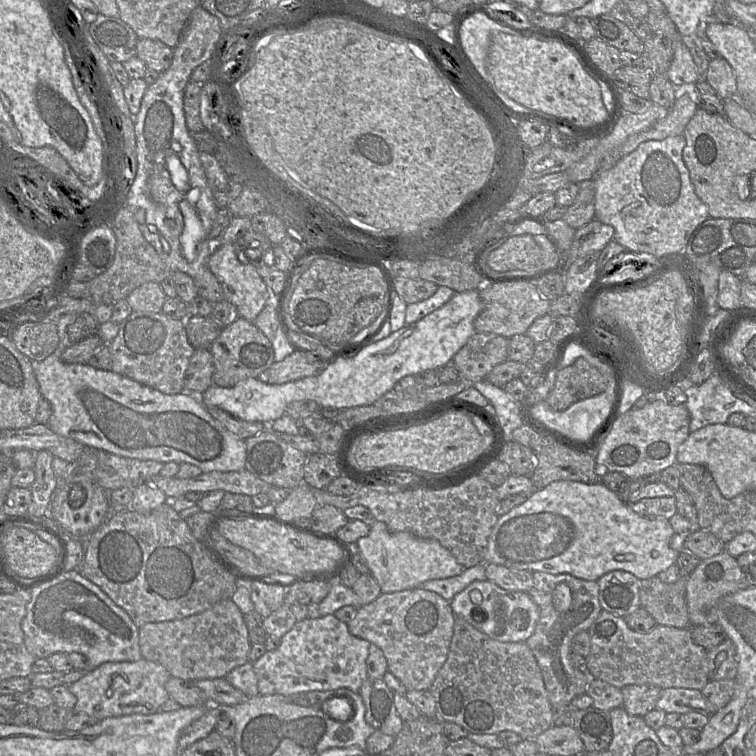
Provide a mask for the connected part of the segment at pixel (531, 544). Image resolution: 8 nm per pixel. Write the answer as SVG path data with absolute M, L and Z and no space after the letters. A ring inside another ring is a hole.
M560 480L536 490L523 504L498 518L482 563L553 575L570 574L587 581L598 581L611 571L623 570L644 580L657 576L676 563L679 553L670 547L673 534L668 519L649 519L639 515L602 483Z

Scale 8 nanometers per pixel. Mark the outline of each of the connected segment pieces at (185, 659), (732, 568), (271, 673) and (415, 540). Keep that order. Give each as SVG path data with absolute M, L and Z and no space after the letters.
M232 598L191 616L139 627L139 647L144 659L161 664L171 677L186 681L224 678L231 670L248 662L251 648L244 614Z
M725 549L721 553L704 559L690 574L686 586L686 604L690 625L717 623L717 603L729 594L750 587L745 573L738 565L737 559Z
M334 614L297 621L295 625L281 638L280 646L266 651L253 663L258 679L260 695L282 694L292 695L309 691L326 691L338 688L348 688L359 692L361 685L368 678L366 659L370 642L356 637L349 632L347 623L339 620Z
M374 521L367 536L356 542L382 593L418 588L423 582L460 575L466 569L435 539L419 538L409 532L395 532L381 521Z

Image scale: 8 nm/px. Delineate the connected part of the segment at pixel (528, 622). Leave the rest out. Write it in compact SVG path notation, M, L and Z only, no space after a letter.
M489 580L474 581L450 601L453 613L500 642L526 642L534 633L540 609L526 592L511 592Z

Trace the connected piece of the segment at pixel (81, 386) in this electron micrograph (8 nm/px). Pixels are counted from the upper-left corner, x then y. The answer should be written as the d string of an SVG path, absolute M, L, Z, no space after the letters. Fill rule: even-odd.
M65 314L56 322L57 332L59 336L59 343L55 351L42 361L32 362L32 368L39 385L39 390L43 399L47 400L52 409L52 413L48 422L50 429L56 434L75 440L76 442L96 449L104 450L106 452L134 459L141 460L155 460L163 464L168 462L190 463L199 467L203 473L211 471L239 471L245 468L246 463L246 441L239 438L234 433L227 430L220 422L215 420L208 412L207 408L202 404L199 397L182 391L178 394L165 394L154 388L143 385L133 379L130 379L121 374L115 373L112 370L96 369L89 364L66 364L61 361L61 355L65 349L71 344L67 337L67 327L73 323L80 314Z

